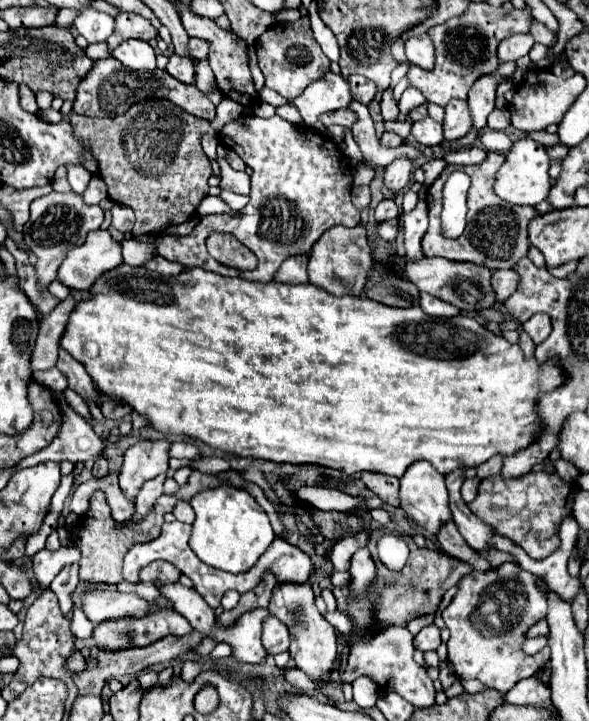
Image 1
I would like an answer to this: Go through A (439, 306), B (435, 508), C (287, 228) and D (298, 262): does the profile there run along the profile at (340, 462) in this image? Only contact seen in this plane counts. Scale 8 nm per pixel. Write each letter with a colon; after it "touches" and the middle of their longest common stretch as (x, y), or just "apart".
A: touches (436, 316)
B: touches (428, 462)
C: touches (227, 276)
D: touches (289, 283)

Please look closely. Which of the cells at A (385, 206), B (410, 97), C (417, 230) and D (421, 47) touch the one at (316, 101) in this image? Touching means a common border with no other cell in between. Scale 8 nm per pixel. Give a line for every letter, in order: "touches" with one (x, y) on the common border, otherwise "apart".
A: apart
B: apart
C: apart
D: apart

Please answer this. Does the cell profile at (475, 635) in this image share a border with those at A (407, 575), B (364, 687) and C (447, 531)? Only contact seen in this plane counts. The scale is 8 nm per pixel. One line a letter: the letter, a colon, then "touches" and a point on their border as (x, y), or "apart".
A: touches (463, 575)
B: apart
C: touches (481, 571)

